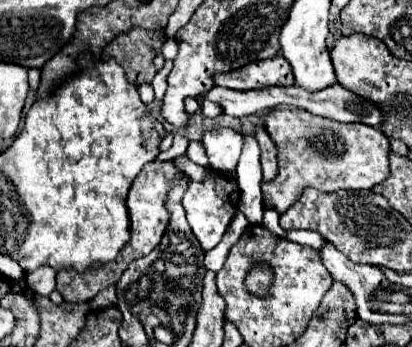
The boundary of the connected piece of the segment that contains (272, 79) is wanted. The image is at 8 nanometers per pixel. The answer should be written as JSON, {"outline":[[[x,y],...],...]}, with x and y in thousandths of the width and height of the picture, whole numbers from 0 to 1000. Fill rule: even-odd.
{"outline":[[[670,159],[650,176],[612,176],[592,187],[592,199],[573,199],[563,210],[529,210],[524,245],[587,262],[660,245],[714,245],[714,210],[704,205],[704,182],[684,159]]]}

